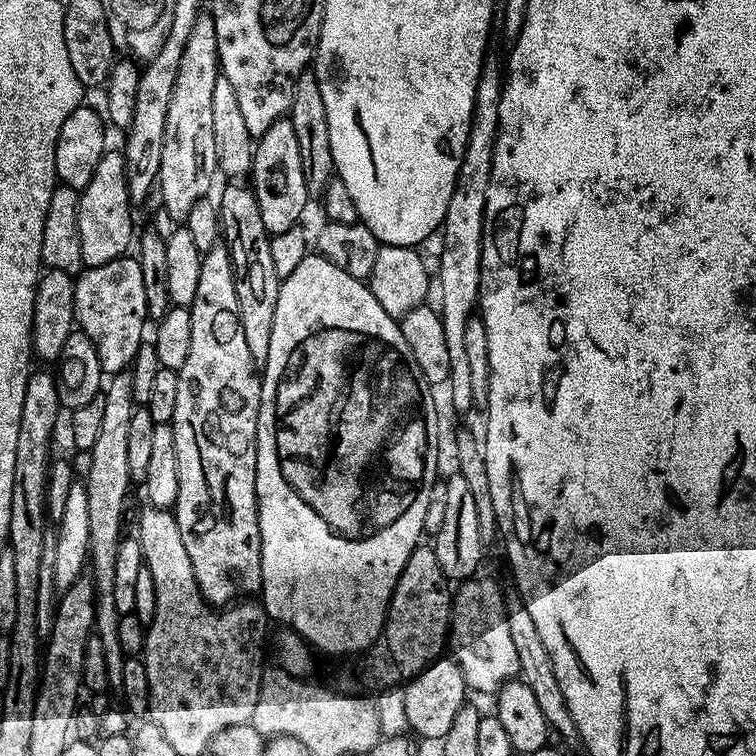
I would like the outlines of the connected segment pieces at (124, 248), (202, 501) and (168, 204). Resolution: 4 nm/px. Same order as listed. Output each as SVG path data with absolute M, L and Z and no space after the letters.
M105 151L104 157L98 162L94 170L92 181L79 193L78 202L78 238L82 246L82 265L89 268L102 266L111 260L117 260L119 256L125 255L129 251L128 243L133 243L132 236L132 212L133 205L128 203L128 191L124 181L124 158L119 151Z
M216 243L201 259L198 296L194 296L191 305L194 332L190 332L190 340L194 342L190 342L186 362L180 367L182 378L177 378L178 394L171 421L178 476L174 515L200 593L213 606L227 606L237 598L261 591L262 542L256 513L256 431L261 377L246 347L246 334L242 334L238 290L234 286L234 266L227 243Z
M200 15L194 22L194 28L190 30L190 38L186 38L186 50L182 50L182 62L178 62L178 78L174 78L174 94L170 94L170 106L166 106L166 134L162 142L162 162L160 163L160 178L158 181L158 196L160 192L160 200L164 203L164 208L168 211L168 216L174 222L184 222L190 214L191 207L194 206L199 199L209 195L208 187L212 184L212 179L218 176L215 146L214 146L214 133L213 133L213 91L215 79L222 75L220 71L220 55L218 54L218 38L214 30L214 22L212 18L203 18L206 24L202 24Z

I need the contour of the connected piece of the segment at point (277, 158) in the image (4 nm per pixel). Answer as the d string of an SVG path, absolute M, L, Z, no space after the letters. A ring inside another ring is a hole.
M291 119L275 120L255 141L250 187L256 193L258 210L269 234L282 235L284 231L301 223L300 215L310 203L310 197L306 174L302 170L302 153L298 150L298 137L294 135Z

